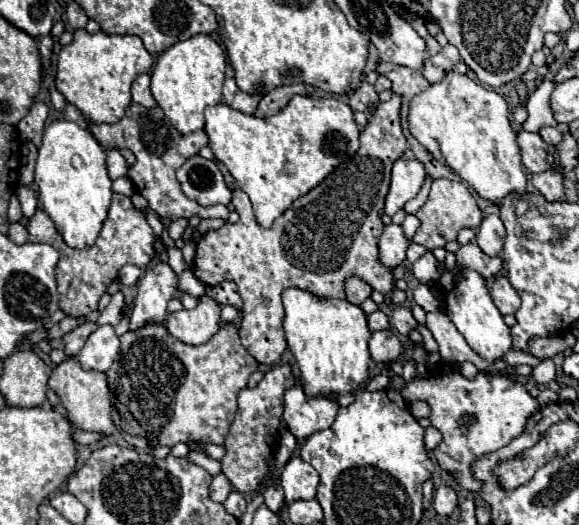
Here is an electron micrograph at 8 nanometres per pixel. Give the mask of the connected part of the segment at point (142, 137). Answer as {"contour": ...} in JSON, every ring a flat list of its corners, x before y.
{"contour":[[130,103,130,107,126,109,124,117,118,123,88,123,88,131,98,139,98,143,106,149,130,149,136,155,136,163,130,167,128,177,132,179,132,183,136,185,136,191,148,199,150,209,160,215,162,219,170,219,176,221,180,217,192,217,192,215,200,215,202,219,206,217,220,217,220,219,228,219,228,209,224,205,212,205,212,207,200,207,196,201,188,199,182,191,180,191,180,183,176,181,176,169,190,159,192,155,196,155,206,143,208,137,204,131,194,131,190,135,182,135,180,131,174,129,174,125,164,117,164,111,160,107,144,107,140,103]]}

